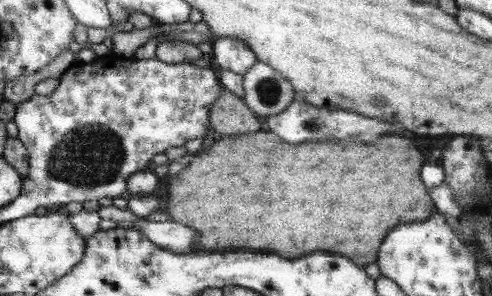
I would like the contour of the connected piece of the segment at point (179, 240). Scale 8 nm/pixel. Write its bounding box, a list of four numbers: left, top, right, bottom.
[136,220,196,253]

